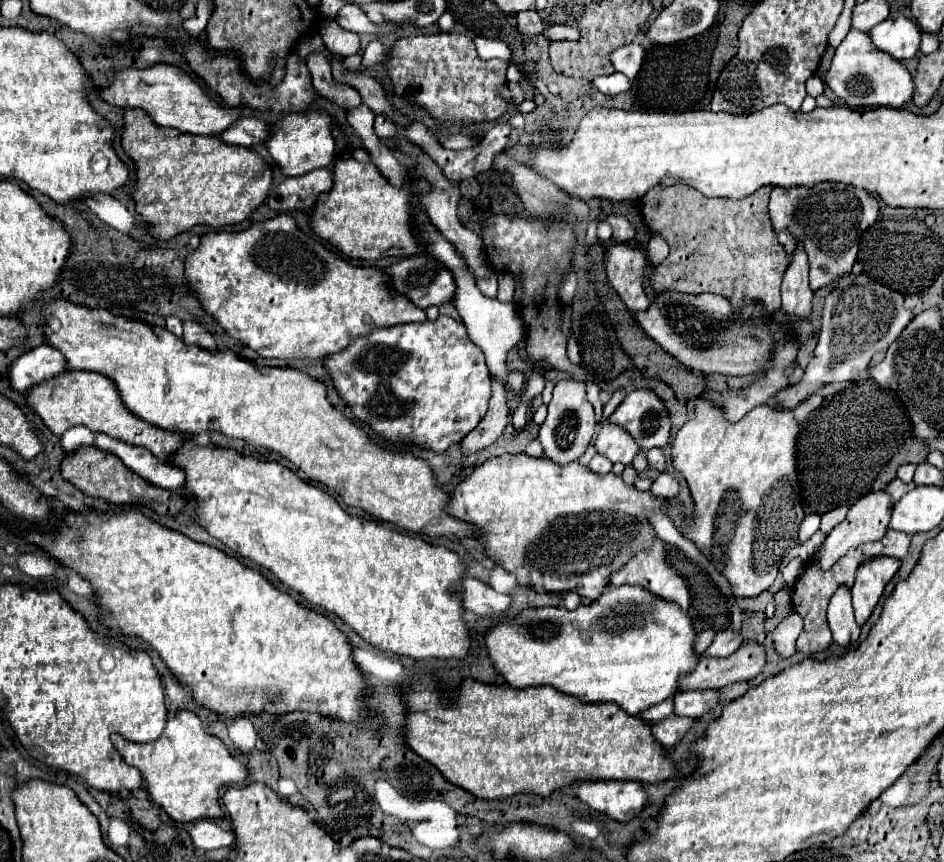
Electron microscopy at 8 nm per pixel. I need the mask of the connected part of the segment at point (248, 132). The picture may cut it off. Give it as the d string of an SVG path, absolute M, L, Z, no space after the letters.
M240 117L230 129L224 129L220 133L220 141L226 141L228 145L240 145L240 147L254 147L262 143L268 137L268 125L254 117Z

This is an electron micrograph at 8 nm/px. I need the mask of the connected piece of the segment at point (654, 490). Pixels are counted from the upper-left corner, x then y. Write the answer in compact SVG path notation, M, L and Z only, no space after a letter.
M660 473L658 479L650 487L650 495L660 497L660 499L670 499L676 493L678 493L678 481L668 473Z

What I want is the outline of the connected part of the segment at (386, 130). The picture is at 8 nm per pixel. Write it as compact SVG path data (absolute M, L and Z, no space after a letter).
M377 115L374 120L374 131L379 138L391 138L396 132L396 125L383 115Z

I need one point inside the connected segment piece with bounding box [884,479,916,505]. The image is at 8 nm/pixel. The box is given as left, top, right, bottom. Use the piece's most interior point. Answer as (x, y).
(896, 489)

